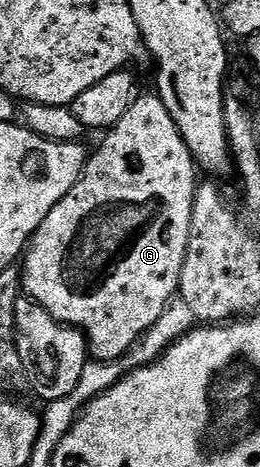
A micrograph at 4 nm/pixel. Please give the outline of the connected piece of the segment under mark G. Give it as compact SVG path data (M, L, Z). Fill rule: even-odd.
M137 95L134 106L130 106L130 110L126 110L126 114L122 118L122 122L118 122L107 133L108 136L100 144L100 149L96 153L87 157L84 165L84 173L78 178L78 182L66 194L66 198L62 198L62 202L58 202L58 206L54 206L54 210L50 210L50 214L46 214L46 222L42 222L42 226L38 226L36 233L32 235L28 241L27 249L22 257L22 292L27 299L38 302L38 306L42 306L42 310L46 310L60 324L67 324L70 328L79 328L84 336L88 339L89 353L98 360L117 360L122 354L126 354L130 350L130 346L134 346L138 342L138 338L144 336L146 330L150 330L150 326L154 326L154 322L158 322L158 318L162 318L162 314L168 308L173 300L177 299L180 291L180 279L182 278L182 268L186 262L186 250L190 242L190 224L192 222L192 211L194 210L194 200L196 198L196 189L198 187L198 179L196 180L196 172L198 173L198 165L192 158L192 151L186 146L186 142L182 138L182 134L178 130L178 126L174 122L174 118L170 118L170 110L166 110L166 106L160 101L159 95L152 96Z

